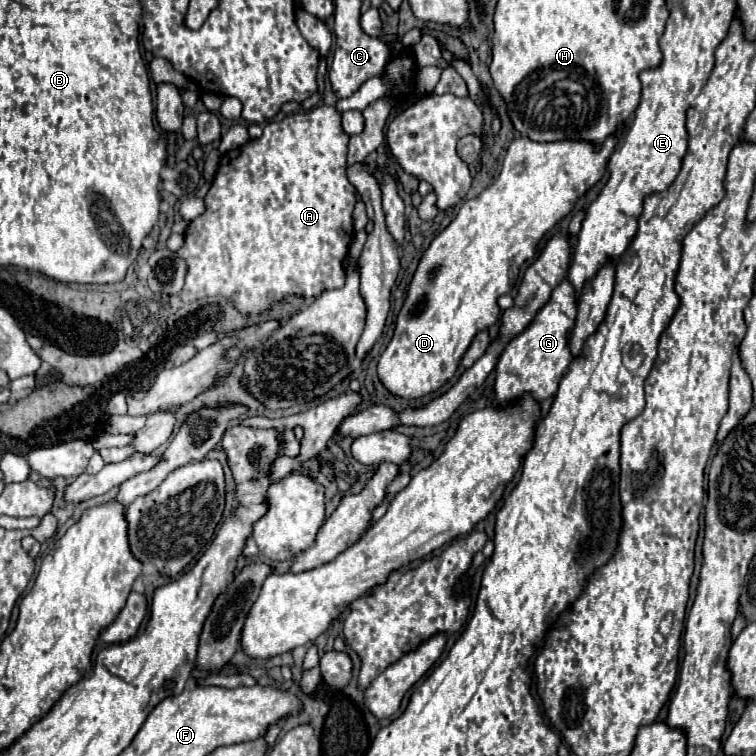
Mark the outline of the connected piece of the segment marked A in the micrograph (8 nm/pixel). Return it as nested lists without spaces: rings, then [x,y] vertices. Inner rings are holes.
[[[317,106],[309,112],[297,112],[285,116],[281,122],[269,122],[265,126],[265,132],[261,138],[247,142],[235,152],[227,152],[221,156],[219,170],[215,174],[215,180],[205,196],[205,212],[197,216],[195,220],[189,222],[185,234],[183,234],[183,246],[177,250],[177,256],[181,256],[187,262],[187,276],[185,276],[185,286],[179,294],[183,302],[193,302],[205,296],[229,296],[237,310],[245,314],[259,314],[265,308],[269,308],[273,302],[281,300],[287,294],[295,296],[319,296],[323,290],[329,288],[341,288],[345,284],[345,270],[343,270],[343,258],[347,254],[349,242],[353,238],[353,208],[357,202],[357,190],[349,184],[347,174],[345,174],[345,154],[347,154],[347,142],[349,136],[341,130],[341,114],[331,108],[331,106]]]

